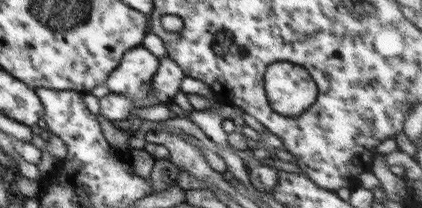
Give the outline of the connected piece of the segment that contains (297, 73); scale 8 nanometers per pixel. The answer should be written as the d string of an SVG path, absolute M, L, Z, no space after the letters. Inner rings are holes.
M290 62L268 65L265 92L270 108L289 117L302 115L319 97L311 75L303 66Z

